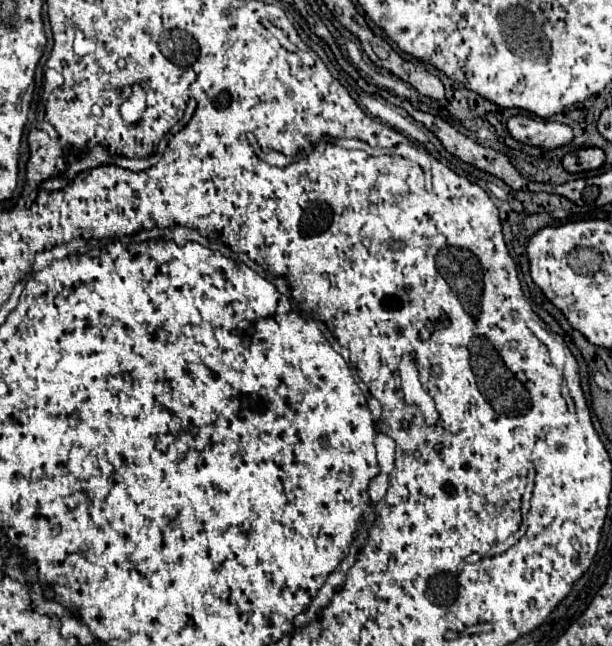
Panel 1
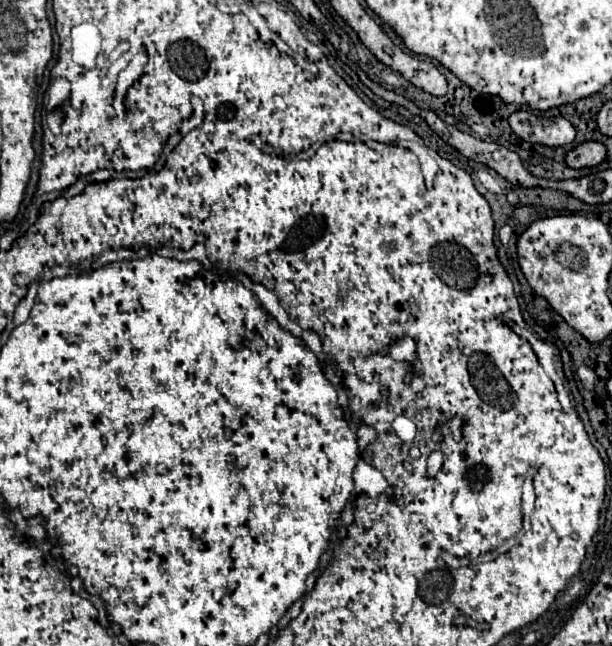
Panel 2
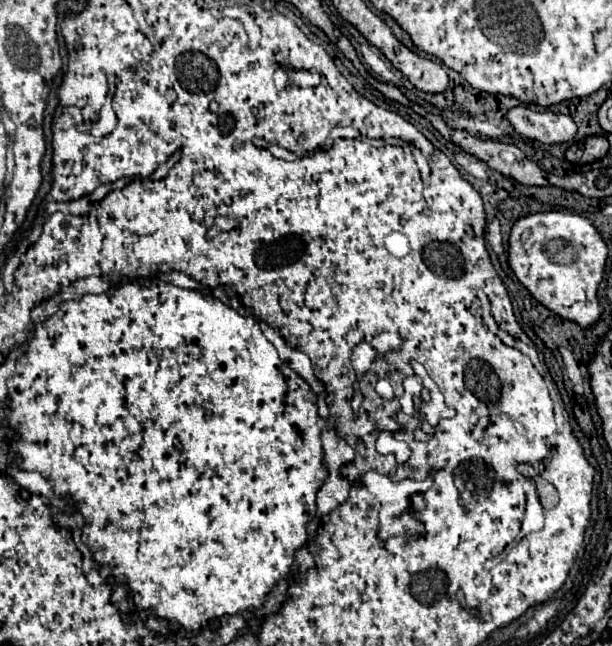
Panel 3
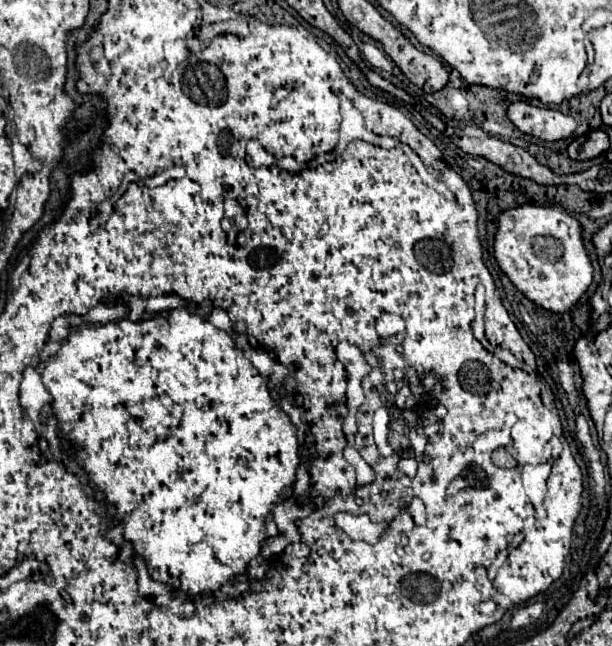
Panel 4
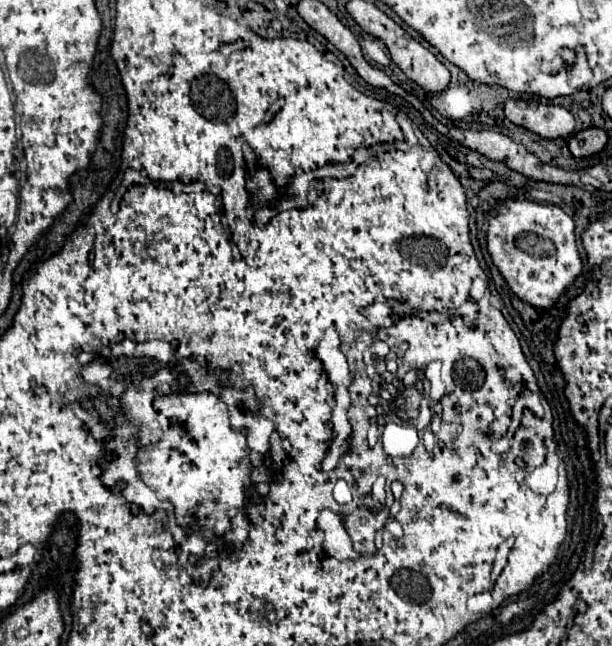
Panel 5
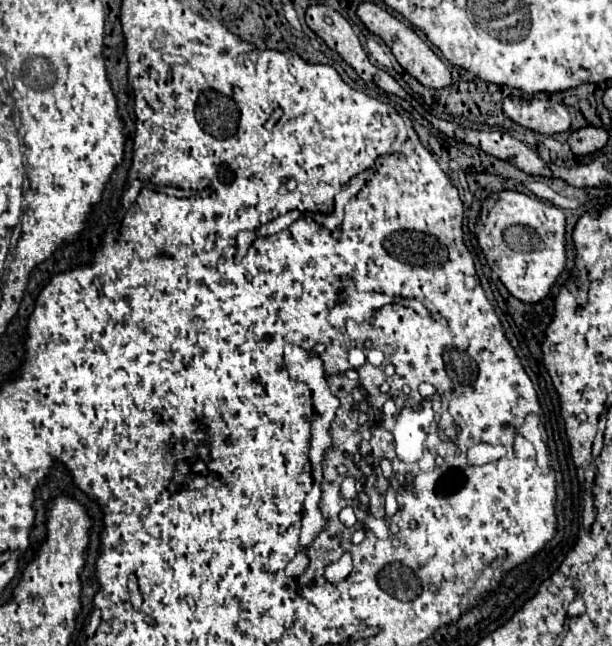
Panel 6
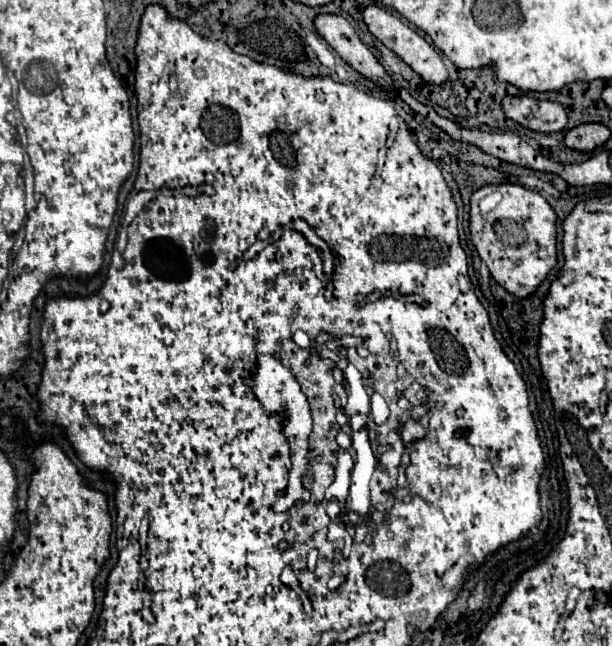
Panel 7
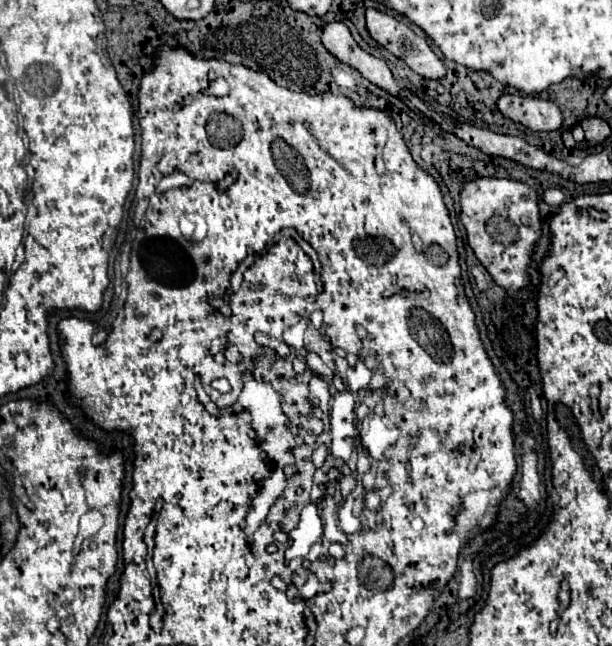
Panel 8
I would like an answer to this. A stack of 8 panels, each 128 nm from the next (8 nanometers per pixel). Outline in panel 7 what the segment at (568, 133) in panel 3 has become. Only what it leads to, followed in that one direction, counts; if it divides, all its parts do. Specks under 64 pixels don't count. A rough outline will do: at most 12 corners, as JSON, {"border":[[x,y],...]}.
{"border":[[506,96],[504,114],[534,132],[560,132],[558,102]]}

